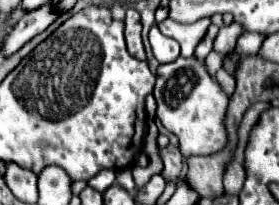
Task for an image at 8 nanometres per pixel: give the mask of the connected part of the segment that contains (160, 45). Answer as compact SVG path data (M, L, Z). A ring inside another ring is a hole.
M155 24L149 30L149 42L153 48L153 56L159 60L159 64L169 64L179 58L179 44L173 38L163 36Z

